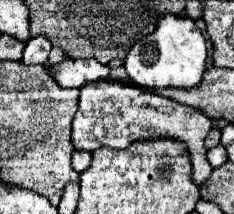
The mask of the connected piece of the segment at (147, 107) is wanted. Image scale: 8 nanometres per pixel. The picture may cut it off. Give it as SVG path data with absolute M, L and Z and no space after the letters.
M112 81L98 85L88 85L80 89L80 107L72 123L72 143L82 151L96 151L100 147L126 149L134 141L148 139L176 139L188 145L192 159L192 177L196 183L204 183L211 175L213 167L207 160L207 149L204 145L206 135L214 129L214 121L204 113L176 103L172 99L160 97L152 91L132 87L128 81Z

